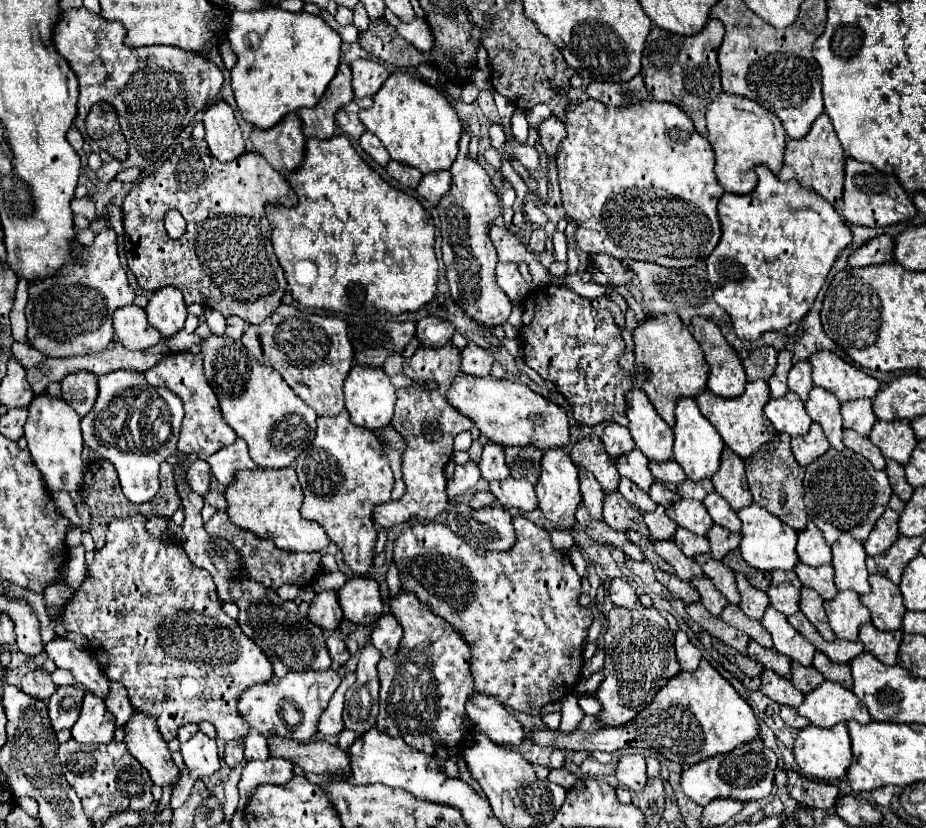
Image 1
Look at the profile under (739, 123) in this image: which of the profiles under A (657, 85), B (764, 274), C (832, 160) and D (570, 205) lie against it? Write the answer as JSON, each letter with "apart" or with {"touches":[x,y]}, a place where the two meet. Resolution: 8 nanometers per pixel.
{"A":{"touches":[706,112]},"B":{"touches":[757,180]},"C":{"touches":[783,156]},"D":{"touches":[715,163]}}

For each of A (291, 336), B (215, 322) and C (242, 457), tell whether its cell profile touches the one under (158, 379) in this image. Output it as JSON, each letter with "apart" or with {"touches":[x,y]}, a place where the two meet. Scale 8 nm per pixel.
{"A":"apart","B":"apart","C":{"touches":[220,449]}}

